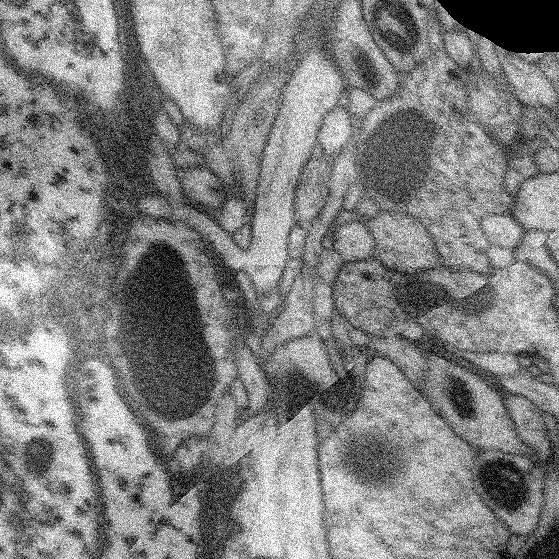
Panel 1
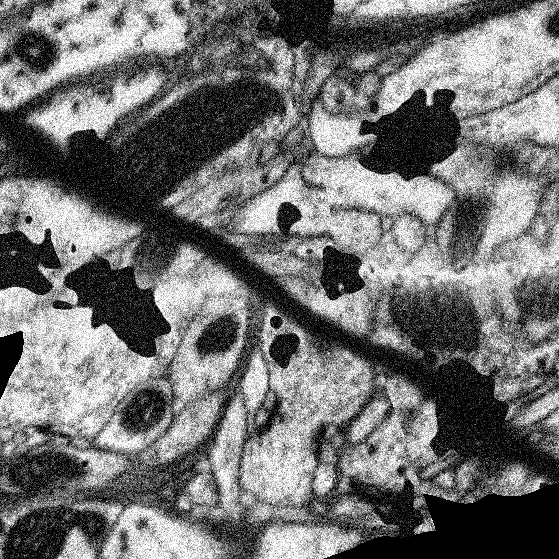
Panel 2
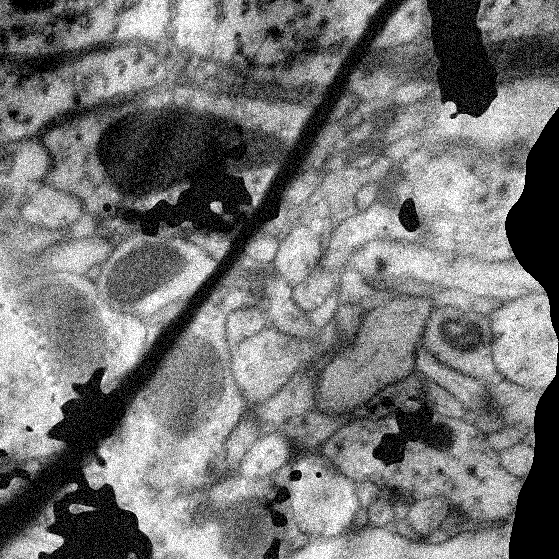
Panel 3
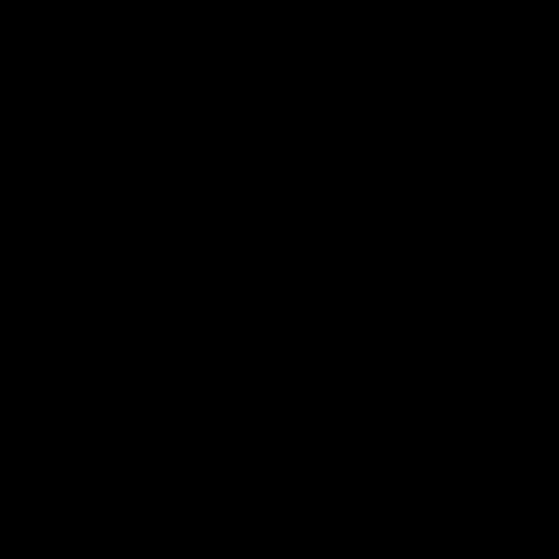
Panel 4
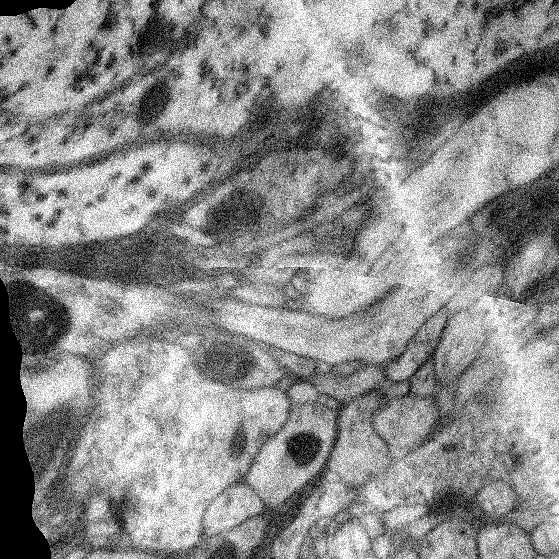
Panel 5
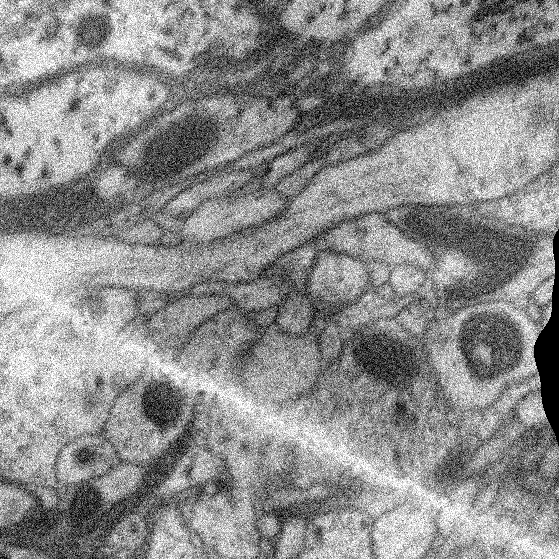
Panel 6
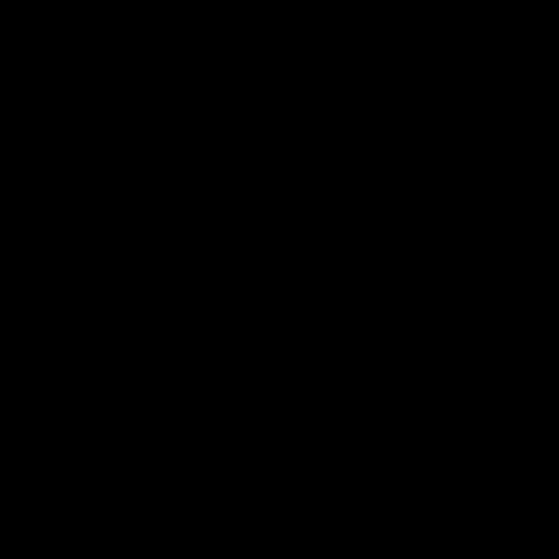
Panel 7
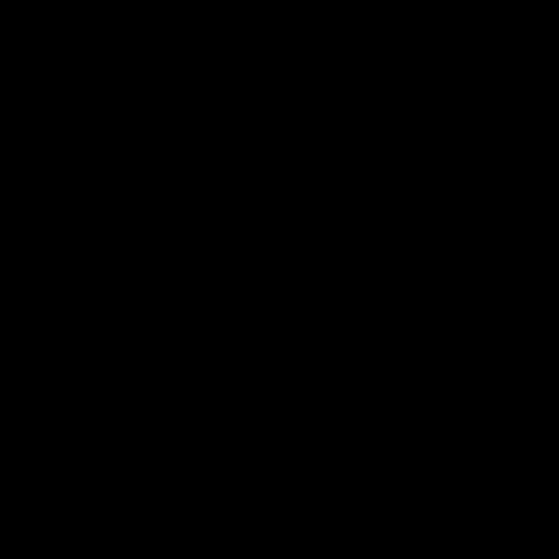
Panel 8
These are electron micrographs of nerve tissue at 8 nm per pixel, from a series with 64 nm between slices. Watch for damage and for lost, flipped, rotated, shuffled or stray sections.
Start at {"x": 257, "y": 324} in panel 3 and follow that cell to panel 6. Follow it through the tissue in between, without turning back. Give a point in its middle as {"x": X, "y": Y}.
{"x": 294, "y": 317}

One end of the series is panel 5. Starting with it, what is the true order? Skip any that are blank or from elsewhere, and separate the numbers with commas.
5, 6, 2, 1, 3

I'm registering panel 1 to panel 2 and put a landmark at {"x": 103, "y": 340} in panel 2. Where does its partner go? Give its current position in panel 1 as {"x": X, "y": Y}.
{"x": 394, "y": 497}

